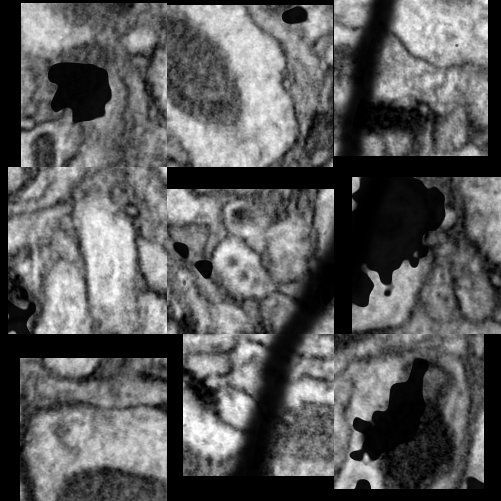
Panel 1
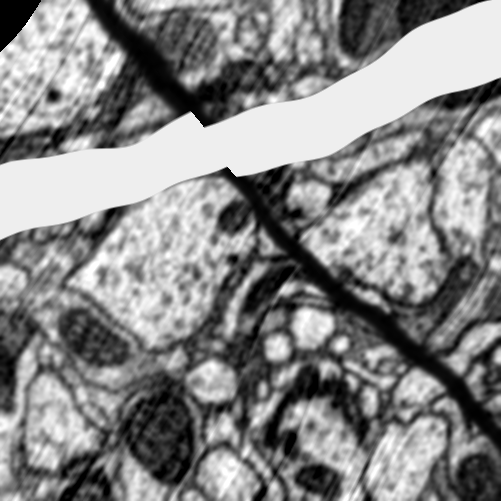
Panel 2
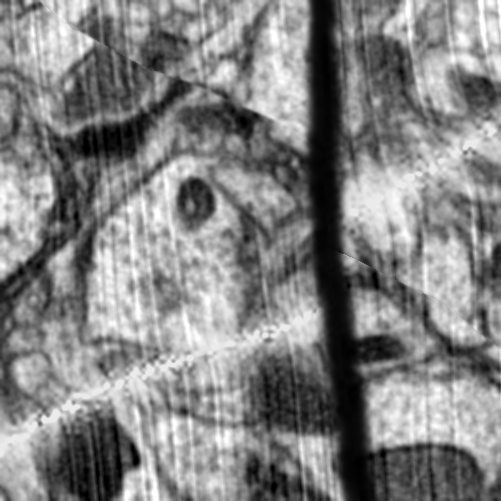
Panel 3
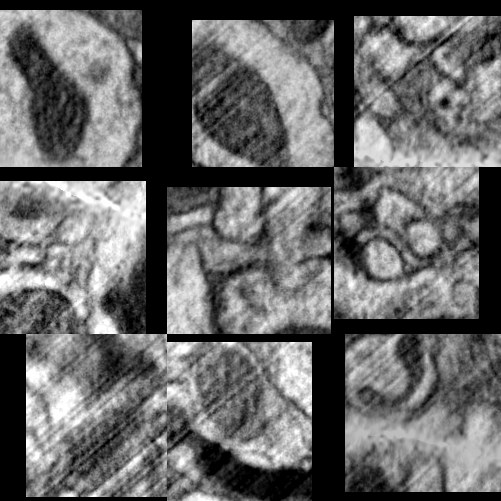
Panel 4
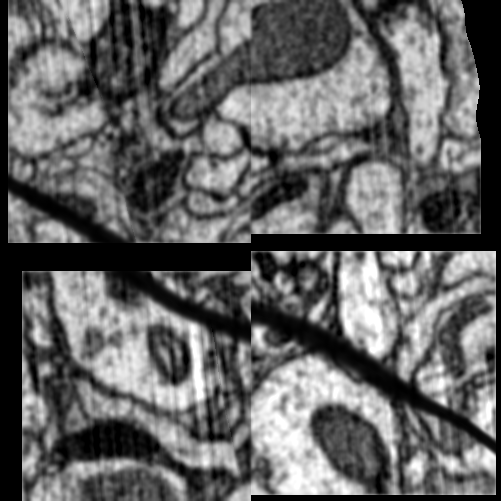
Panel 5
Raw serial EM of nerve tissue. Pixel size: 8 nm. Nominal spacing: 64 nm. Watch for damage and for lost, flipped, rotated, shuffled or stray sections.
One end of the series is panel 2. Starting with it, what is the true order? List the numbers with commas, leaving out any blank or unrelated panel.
2, 3, 5, 1, 4

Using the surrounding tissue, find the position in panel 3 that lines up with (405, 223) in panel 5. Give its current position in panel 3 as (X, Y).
(470, 264)

